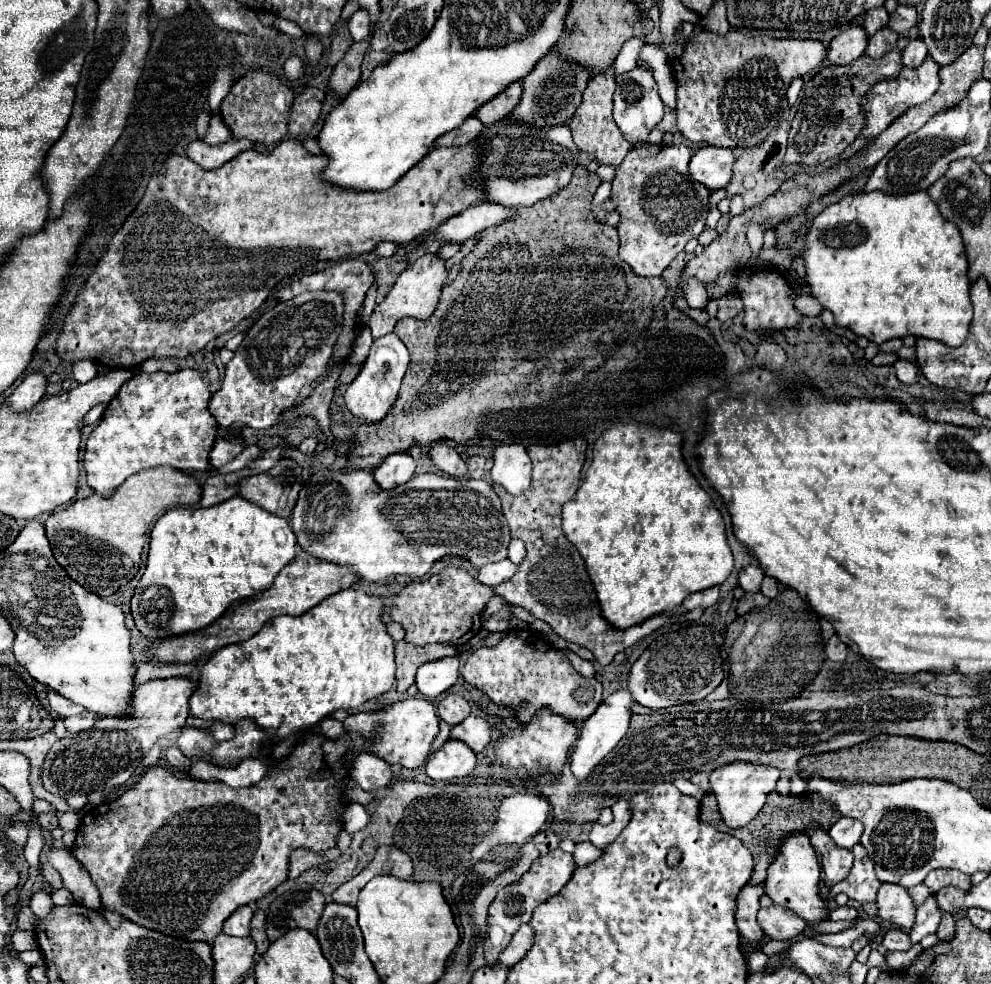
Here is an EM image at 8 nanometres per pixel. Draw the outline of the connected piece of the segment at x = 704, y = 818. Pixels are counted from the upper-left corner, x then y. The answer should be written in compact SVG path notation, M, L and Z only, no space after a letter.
M706 793L704 799L700 801L700 821L728 833L728 827L724 827L724 821L720 819L720 811L716 807L716 797L712 793Z

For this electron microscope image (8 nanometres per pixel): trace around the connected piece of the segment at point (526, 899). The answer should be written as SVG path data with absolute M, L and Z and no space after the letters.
M556 849L556 851L536 859L532 863L530 871L526 871L520 877L518 883L512 883L512 885L500 889L500 893L494 899L494 903L490 905L490 915L488 915L488 937L486 937L486 943L484 943L484 955L486 955L488 965L498 963L500 953L508 947L512 935L520 929L520 925L524 925L524 923L528 923L532 919L532 913L540 903L544 903L552 895L560 893L560 889L572 877L574 869L576 869L576 863L574 863L572 855Z

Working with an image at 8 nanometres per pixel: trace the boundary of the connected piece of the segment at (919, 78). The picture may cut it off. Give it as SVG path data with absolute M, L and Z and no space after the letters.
M924 59L924 63L918 69L908 69L904 67L900 71L900 75L896 79L888 79L888 81L880 81L876 83L864 97L862 97L862 111L866 115L866 125L862 129L862 137L866 137L868 141L880 137L880 133L894 121L898 119L906 109L918 105L918 103L926 103L940 87L940 79L938 79L938 69L936 63L932 63L932 59Z

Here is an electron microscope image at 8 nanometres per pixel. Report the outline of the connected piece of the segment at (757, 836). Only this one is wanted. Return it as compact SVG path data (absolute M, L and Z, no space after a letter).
M770 793L768 801L764 805L764 809L756 815L756 819L752 819L752 823L748 823L746 827L740 827L734 831L734 837L740 839L748 851L752 853L754 859L754 871L752 871L752 879L748 881L750 885L762 885L766 881L766 871L768 865L772 863L772 859L778 853L780 843L798 831L806 831L810 829L812 823L818 823L820 829L828 831L832 827L836 813L834 813L834 805L828 803L826 799L820 797L794 797L794 795L778 795L778 793Z

